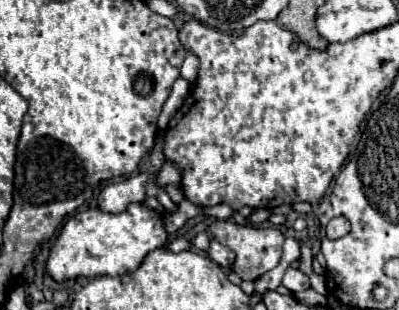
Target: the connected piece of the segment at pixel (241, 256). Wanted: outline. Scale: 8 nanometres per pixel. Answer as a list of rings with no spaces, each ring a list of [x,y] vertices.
[[[233,219],[227,221],[213,221],[209,227],[209,233],[213,235],[215,241],[219,241],[221,245],[227,245],[229,249],[235,251],[235,261],[233,261],[233,271],[239,277],[261,277],[263,273],[271,271],[273,267],[279,265],[281,259],[281,249],[283,249],[283,241],[285,235],[271,227],[271,229],[261,229],[261,227],[249,227],[249,225],[239,225]]]

